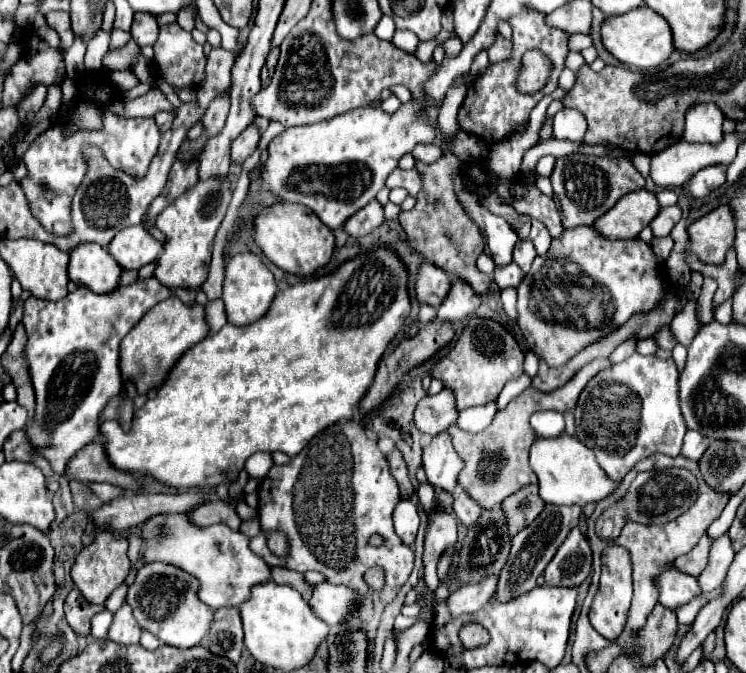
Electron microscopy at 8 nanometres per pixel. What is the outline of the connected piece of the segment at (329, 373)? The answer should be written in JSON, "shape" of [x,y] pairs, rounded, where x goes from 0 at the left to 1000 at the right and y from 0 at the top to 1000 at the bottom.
{"shape":[[[503,370],[430,415],[385,426],[371,435],[361,465],[347,477],[328,486],[304,480],[294,495],[253,516],[227,548],[210,590],[178,614],[170,643],[160,626],[138,626],[133,643],[141,649],[141,676],[160,700],[194,706],[235,727],[310,721],[312,703],[318,712],[328,685],[347,670],[379,670],[393,679],[428,640],[457,623],[471,623],[473,605],[503,560],[505,536],[548,462],[546,403],[524,370]]]}

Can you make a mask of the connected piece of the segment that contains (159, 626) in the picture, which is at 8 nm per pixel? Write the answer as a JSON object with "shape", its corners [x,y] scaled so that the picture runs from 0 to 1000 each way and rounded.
{"shape":[[[197,837],[186,845],[181,866],[170,878],[170,896],[178,902],[186,932],[202,938],[216,955],[253,964],[267,958],[286,926],[286,908],[267,890],[267,863],[251,848],[227,837]]]}

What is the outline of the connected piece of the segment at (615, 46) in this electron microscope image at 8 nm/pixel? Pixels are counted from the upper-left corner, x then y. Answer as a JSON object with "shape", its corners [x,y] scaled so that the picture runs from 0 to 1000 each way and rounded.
{"shape":[[[862,7],[862,13],[851,13],[846,19],[814,28],[806,40],[806,55],[808,55],[808,67],[814,70],[814,76],[824,82],[832,94],[843,97],[846,103],[865,105],[873,100],[883,100],[905,76],[897,34],[883,19],[870,13],[867,7]]]}

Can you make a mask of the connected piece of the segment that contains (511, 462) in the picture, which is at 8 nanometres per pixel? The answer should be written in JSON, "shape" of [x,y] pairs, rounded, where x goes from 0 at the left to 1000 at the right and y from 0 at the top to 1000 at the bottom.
{"shape":[[[814,530],[792,536],[790,542],[776,548],[773,557],[763,569],[744,578],[744,584],[741,581],[739,584],[725,584],[717,575],[706,575],[696,590],[690,590],[680,602],[677,611],[669,611],[664,617],[661,629],[645,643],[626,643],[626,640],[618,640],[615,634],[605,632],[599,640],[607,652],[607,664],[610,664],[613,676],[621,679],[621,685],[623,685],[623,694],[615,706],[615,721],[621,721],[626,727],[626,733],[631,733],[631,738],[637,738],[642,744],[642,750],[647,750],[653,756],[655,753],[661,756],[661,750],[672,747],[677,738],[696,730],[698,724],[720,718],[720,706],[709,694],[709,667],[723,646],[712,634],[709,620],[720,611],[749,611],[749,614],[768,611],[782,575],[803,551],[808,551],[814,545],[819,545],[819,536]]]}

